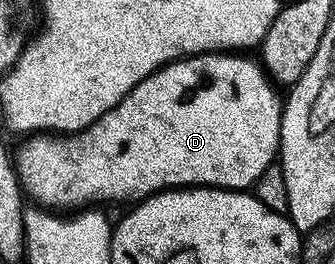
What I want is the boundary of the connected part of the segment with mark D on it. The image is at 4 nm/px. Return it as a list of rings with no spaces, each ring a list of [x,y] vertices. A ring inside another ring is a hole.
[[[209,52],[206,56],[192,56],[188,60],[177,60],[167,68],[162,68],[156,74],[152,74],[124,102],[120,102],[104,118],[100,118],[91,128],[85,128],[83,132],[73,134],[38,134],[16,152],[16,167],[18,178],[22,181],[23,189],[35,200],[35,205],[46,210],[66,210],[62,208],[74,208],[70,210],[82,210],[87,206],[106,206],[115,200],[118,204],[126,204],[129,200],[141,202],[158,195],[160,192],[171,190],[185,190],[187,188],[224,188],[227,190],[250,190],[258,183],[258,180],[275,167],[280,156],[282,146],[282,109],[283,97],[278,97],[279,89],[273,80],[266,75],[265,68],[257,59],[249,60],[246,54],[227,54],[225,52]]]

